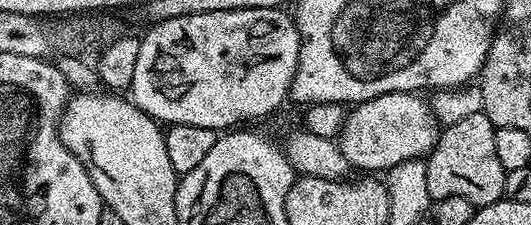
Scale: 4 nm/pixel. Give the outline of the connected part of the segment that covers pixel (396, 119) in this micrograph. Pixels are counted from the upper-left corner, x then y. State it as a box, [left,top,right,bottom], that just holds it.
[338,92,442,171]

